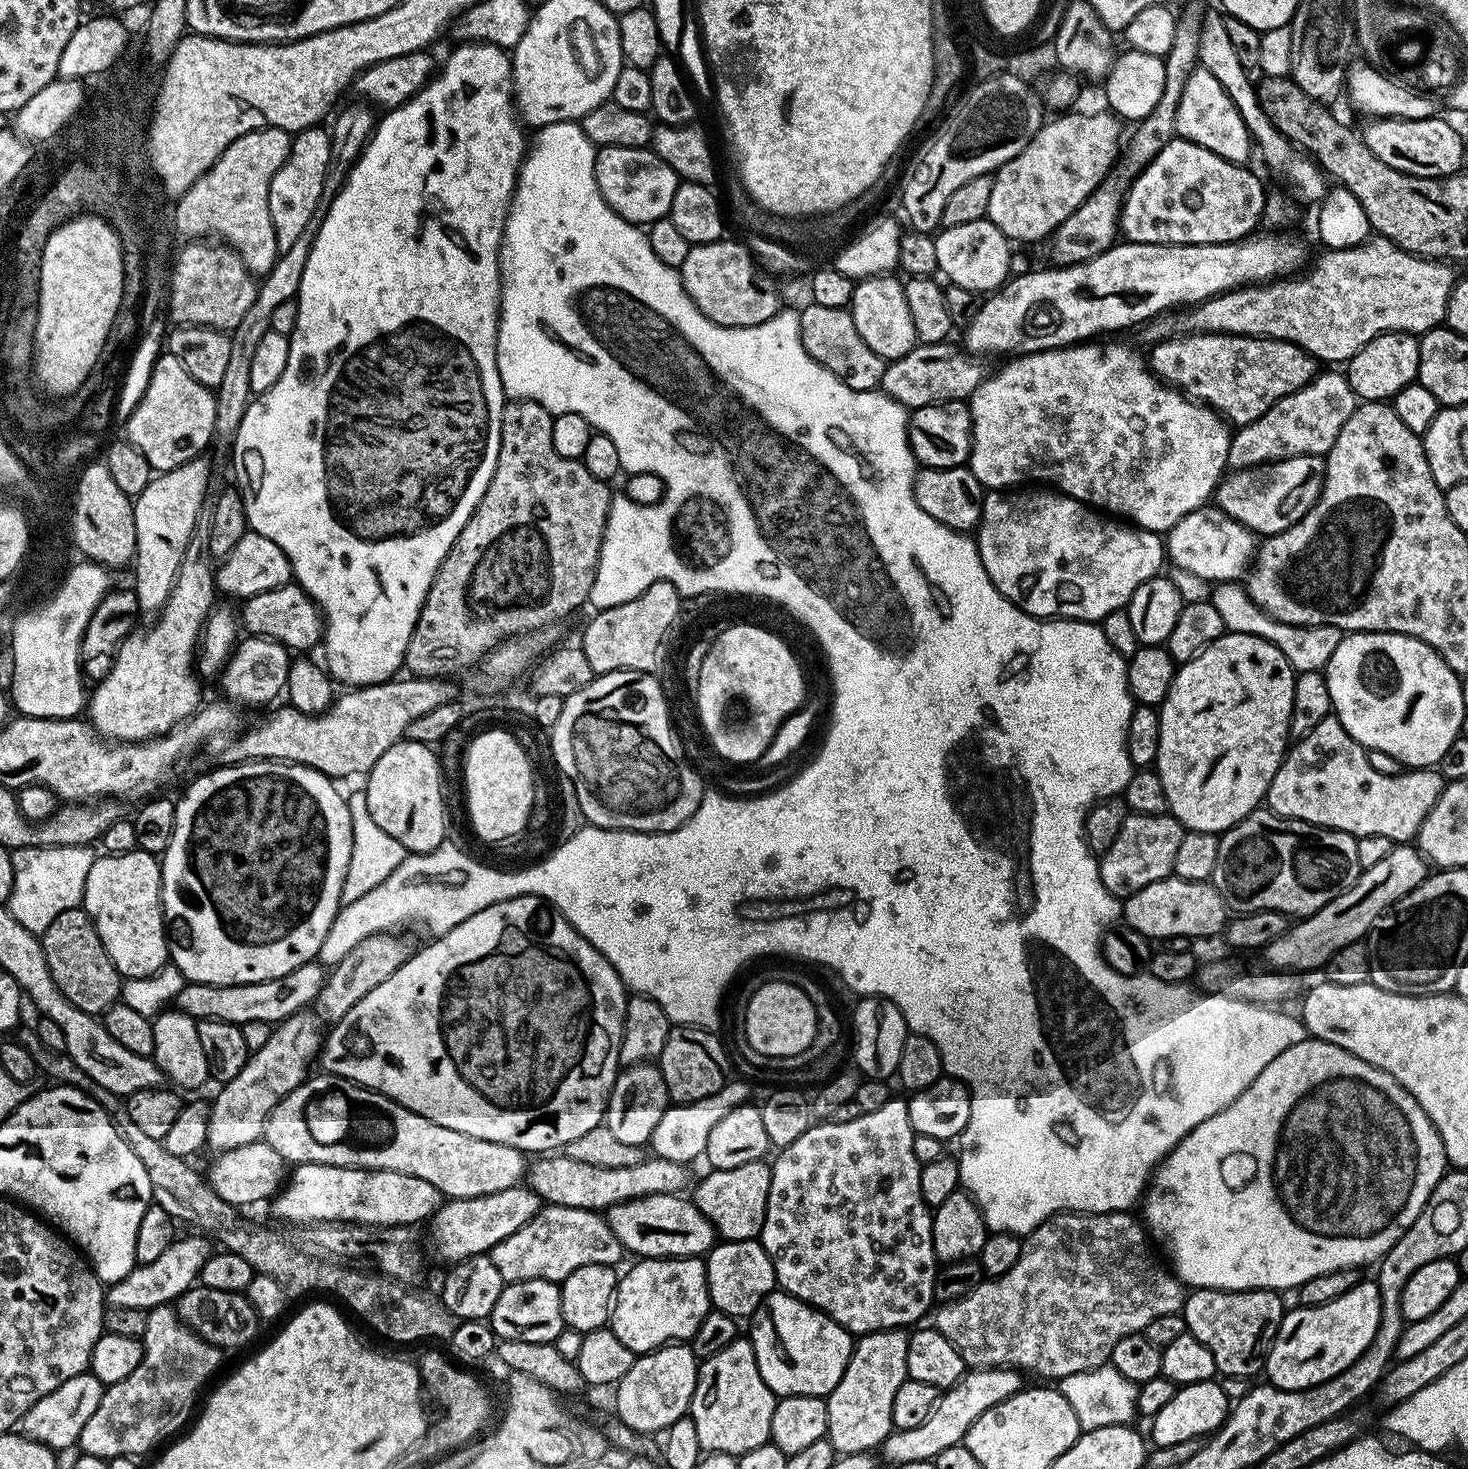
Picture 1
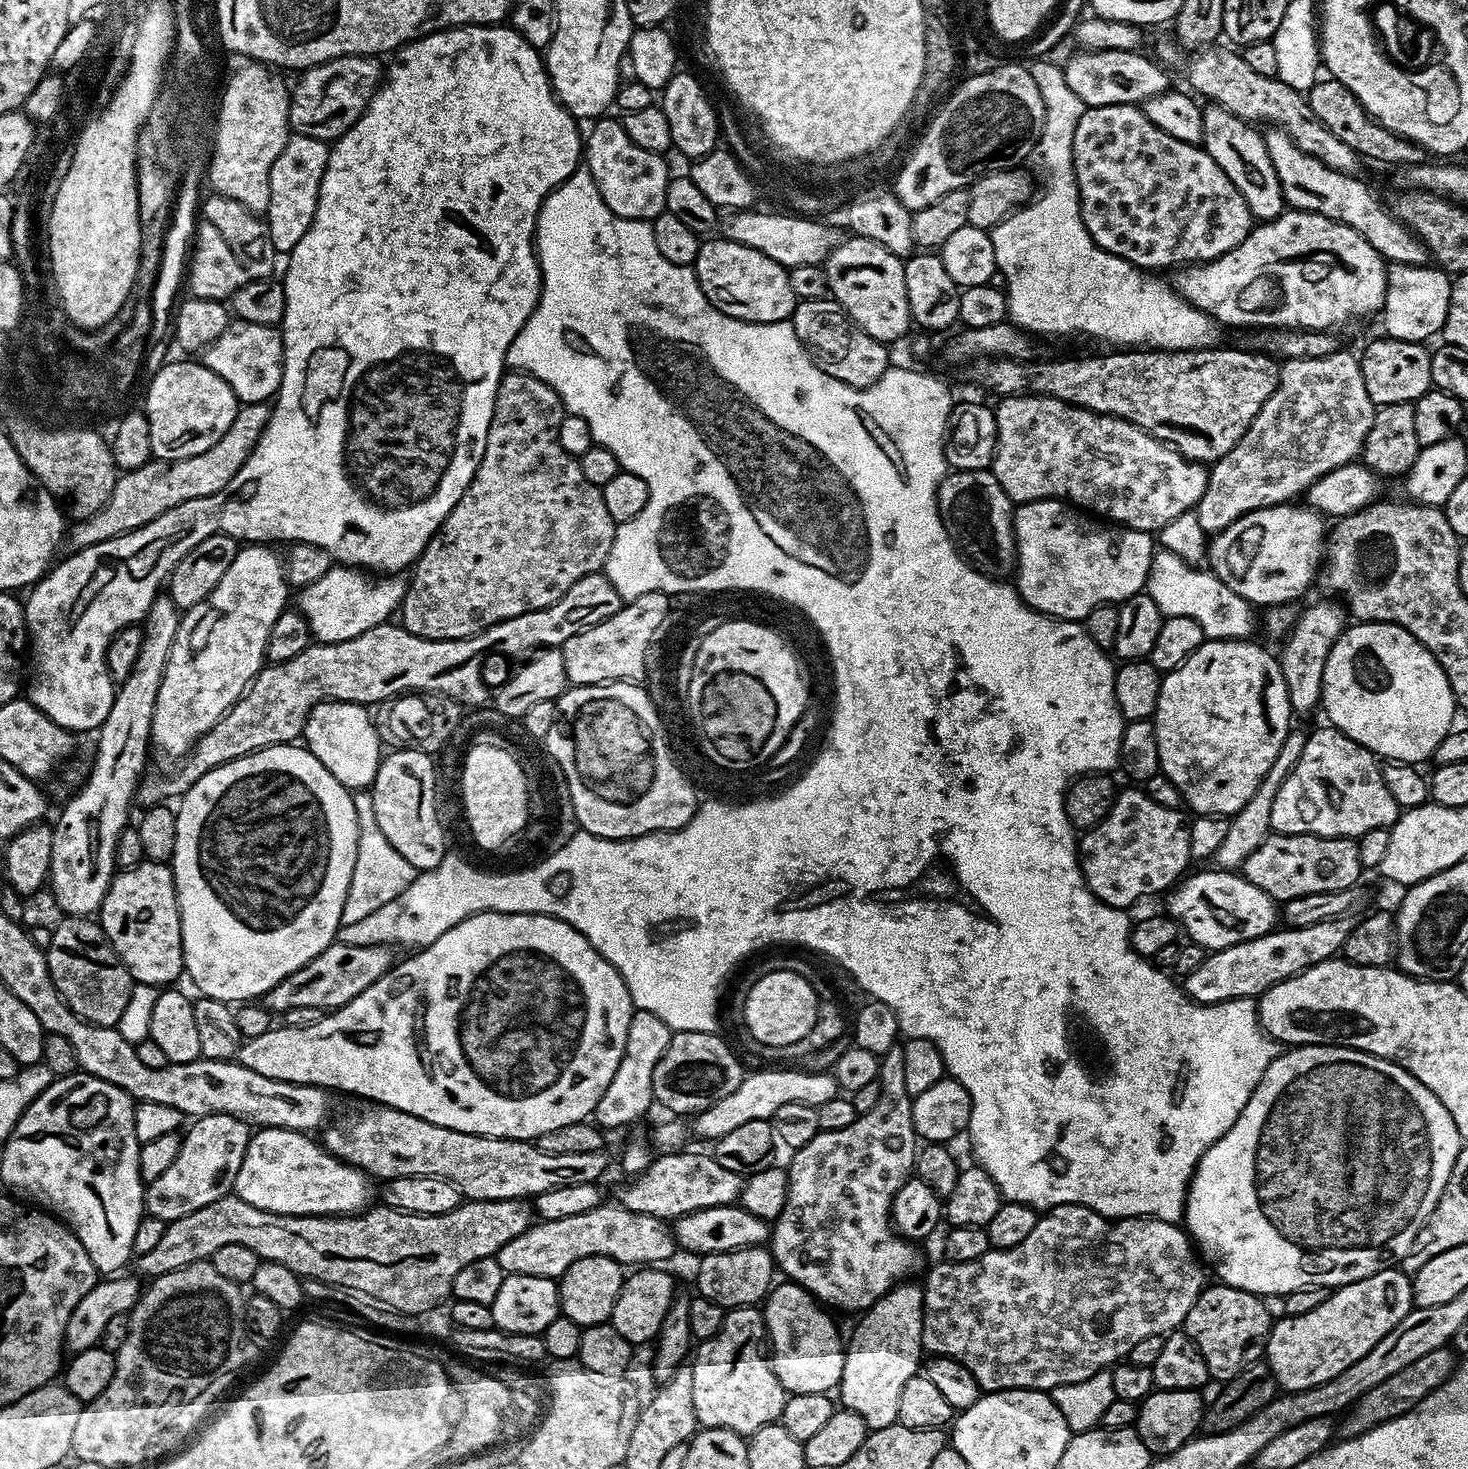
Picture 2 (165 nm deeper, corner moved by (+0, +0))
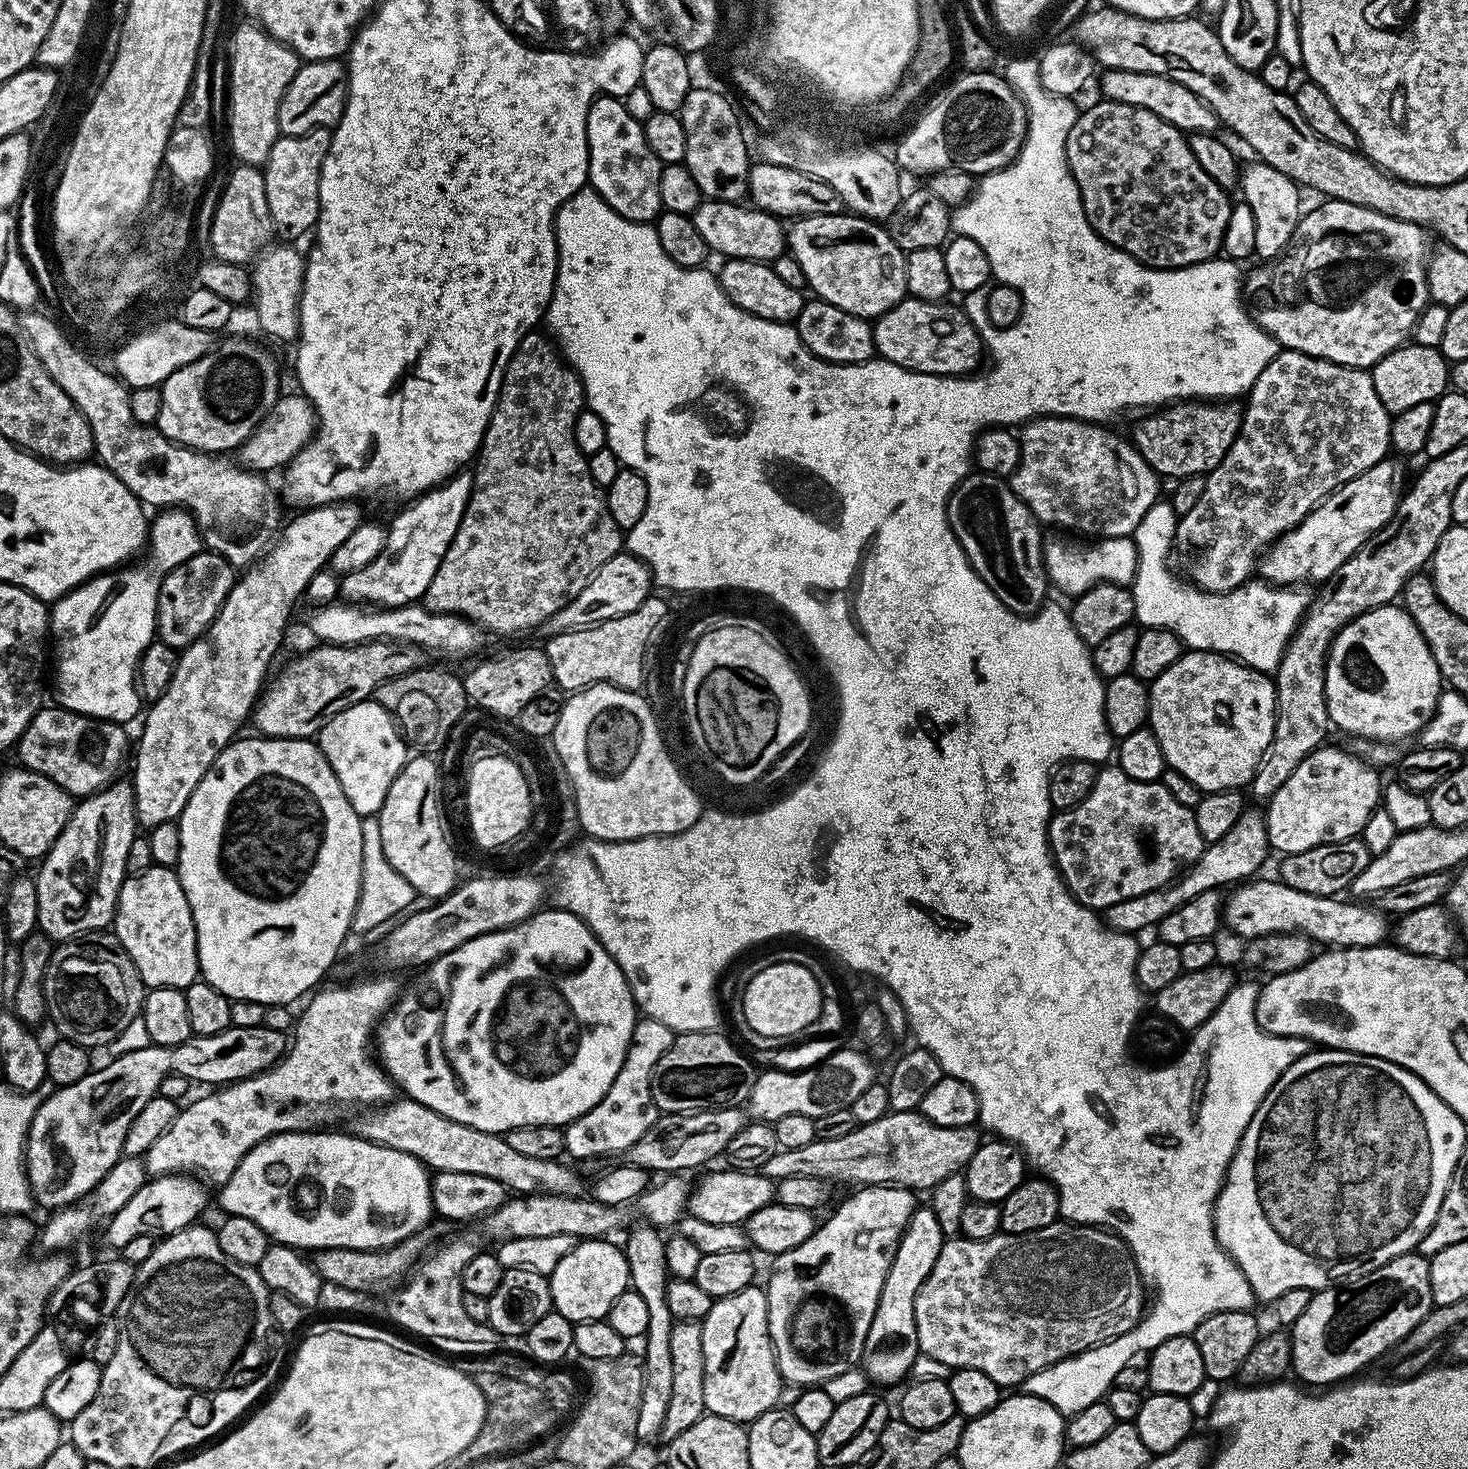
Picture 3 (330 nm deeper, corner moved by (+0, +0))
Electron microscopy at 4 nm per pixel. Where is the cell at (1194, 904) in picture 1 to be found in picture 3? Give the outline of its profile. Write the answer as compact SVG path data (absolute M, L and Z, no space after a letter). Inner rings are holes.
M1252 878L1247 882L1241 883L1239 886L1231 889L1232 897L1225 899L1222 904L1222 920L1228 928L1236 936L1244 936L1245 941L1250 941L1256 936L1265 936L1266 934L1278 934L1279 932L1301 932L1303 936L1308 936L1317 945L1331 946L1332 948L1369 948L1375 944L1385 943L1390 936L1390 920L1385 913L1381 912L1379 908L1373 906L1368 902L1353 902L1351 899L1340 900L1344 898L1337 898L1336 896L1319 896L1318 894L1306 894L1302 890L1294 890L1290 885L1281 882L1279 879L1273 878L1273 880L1260 880L1261 878Z

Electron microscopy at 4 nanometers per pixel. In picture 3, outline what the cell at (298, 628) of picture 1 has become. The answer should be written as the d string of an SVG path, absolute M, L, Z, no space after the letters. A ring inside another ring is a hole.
M461 470L443 484L401 507L404 509L393 518L392 525L387 525L388 541L378 558L374 558L370 566L362 566L362 570L343 573L340 596L347 603L357 606L382 608L400 608L404 604L423 601L434 573L438 566L442 566L442 558L446 558L450 542L454 542L454 534L472 497L473 479L471 471Z

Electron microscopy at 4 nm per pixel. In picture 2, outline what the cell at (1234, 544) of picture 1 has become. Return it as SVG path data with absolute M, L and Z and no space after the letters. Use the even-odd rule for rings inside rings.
M1299 503L1275 504L1272 508L1259 508L1248 512L1242 518L1230 522L1221 532L1215 533L1207 545L1206 564L1217 576L1250 605L1269 606L1291 604L1317 579L1326 552L1326 520L1319 512Z

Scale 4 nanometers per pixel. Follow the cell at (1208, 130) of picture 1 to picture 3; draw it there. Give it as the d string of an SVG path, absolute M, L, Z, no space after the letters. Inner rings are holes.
M1255 162L1243 169L1240 174L1239 191L1244 191L1243 203L1250 206L1254 214L1254 242L1255 255L1264 262L1271 261L1281 255L1284 249L1292 242L1296 227L1300 224L1302 207L1300 208L1300 195L1302 189L1286 174L1274 170L1274 166L1263 162Z

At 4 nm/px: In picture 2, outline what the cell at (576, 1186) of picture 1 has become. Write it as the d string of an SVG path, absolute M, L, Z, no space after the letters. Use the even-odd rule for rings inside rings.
M688 1151L657 1155L648 1169L633 1175L629 1184L621 1186L620 1207L665 1222L675 1222L678 1217L691 1212L737 1203L740 1191L744 1189L741 1173L718 1166L715 1155L703 1156L700 1152Z

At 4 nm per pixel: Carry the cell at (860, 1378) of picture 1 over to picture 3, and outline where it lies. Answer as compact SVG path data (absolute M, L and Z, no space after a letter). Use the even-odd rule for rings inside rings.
M917 1207L910 1218L904 1236L900 1239L898 1250L894 1254L894 1262L890 1262L890 1270L886 1274L886 1282L882 1282L882 1294L878 1298L878 1310L874 1310L874 1322L870 1322L870 1330L866 1334L862 1371L869 1381L876 1384L896 1384L905 1375L911 1373L913 1364L920 1352L918 1346L918 1330L914 1322L914 1298L918 1298L918 1290L922 1290L922 1282L930 1274L934 1262L938 1262L938 1254L946 1242L942 1234L942 1226L938 1226L938 1218L934 1218L931 1207Z

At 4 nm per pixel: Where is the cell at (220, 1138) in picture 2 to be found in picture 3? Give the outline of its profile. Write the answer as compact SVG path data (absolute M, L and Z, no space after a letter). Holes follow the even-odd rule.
M173 1174L171 1176L157 1176L149 1179L147 1184L122 1206L107 1221L103 1229L108 1244L116 1250L123 1250L126 1242L139 1236L163 1238L181 1232L183 1228L195 1225L200 1211L208 1204L208 1196L204 1193L205 1185L192 1174Z

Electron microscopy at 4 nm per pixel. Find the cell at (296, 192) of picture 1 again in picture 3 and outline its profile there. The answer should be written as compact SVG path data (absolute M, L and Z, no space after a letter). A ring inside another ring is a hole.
M315 128L305 136L281 136L274 142L268 155L268 163L263 165L264 181L266 182L266 202L270 202L270 218L275 235L289 236L289 241L296 242L299 236L313 231L316 221L320 218L320 175L322 162L330 150L332 132L326 128Z

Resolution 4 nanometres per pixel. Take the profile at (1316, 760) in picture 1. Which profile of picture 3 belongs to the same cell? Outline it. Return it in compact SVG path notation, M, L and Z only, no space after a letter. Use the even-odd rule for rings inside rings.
M1328 747L1315 748L1267 801L1268 843L1275 851L1277 848L1280 854L1298 854L1314 846L1341 844L1344 840L1359 837L1366 826L1366 818L1370 818L1370 814L1381 807L1382 781L1376 773L1379 771L1351 750L1343 752L1340 748Z

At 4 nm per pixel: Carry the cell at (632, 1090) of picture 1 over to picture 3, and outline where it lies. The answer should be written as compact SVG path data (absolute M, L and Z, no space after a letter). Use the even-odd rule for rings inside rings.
M647 1222L634 1227L624 1242L625 1256L631 1287L646 1304L647 1330L645 1332L645 1350L642 1355L644 1365L644 1384L642 1402L639 1403L636 1437L641 1442L650 1442L660 1436L661 1426L665 1422L667 1405L671 1397L672 1368L670 1353L670 1330L676 1323L670 1314L666 1302L667 1268L665 1266L665 1239L659 1229Z

